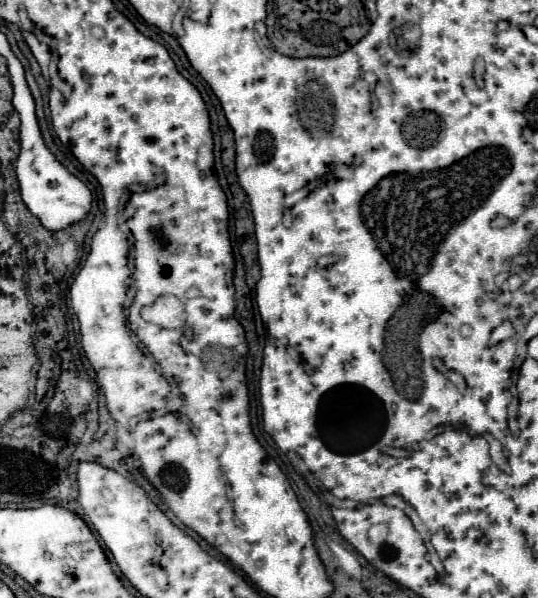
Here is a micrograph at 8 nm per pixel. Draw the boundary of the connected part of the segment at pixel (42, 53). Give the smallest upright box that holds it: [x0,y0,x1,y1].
[22,30,51,84]

